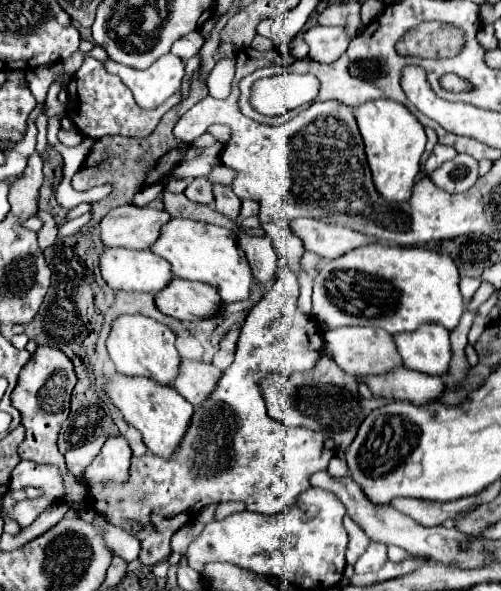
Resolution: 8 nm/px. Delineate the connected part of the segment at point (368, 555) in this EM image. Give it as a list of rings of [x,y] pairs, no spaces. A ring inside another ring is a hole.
[[[372,542],[368,546],[368,550],[358,558],[358,562],[354,564],[354,568],[356,568],[356,572],[376,572],[386,562],[388,562],[386,546],[380,544],[380,542]]]

